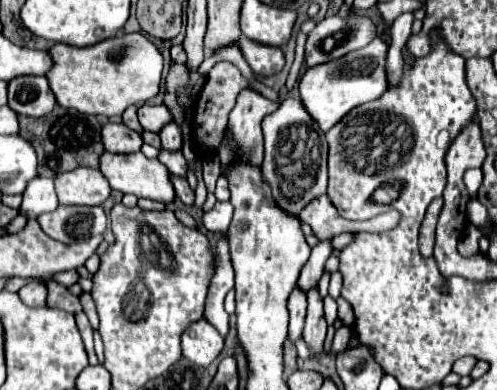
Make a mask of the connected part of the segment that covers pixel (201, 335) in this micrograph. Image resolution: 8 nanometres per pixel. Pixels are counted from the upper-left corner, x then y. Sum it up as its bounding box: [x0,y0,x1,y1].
[183,318,223,368]

